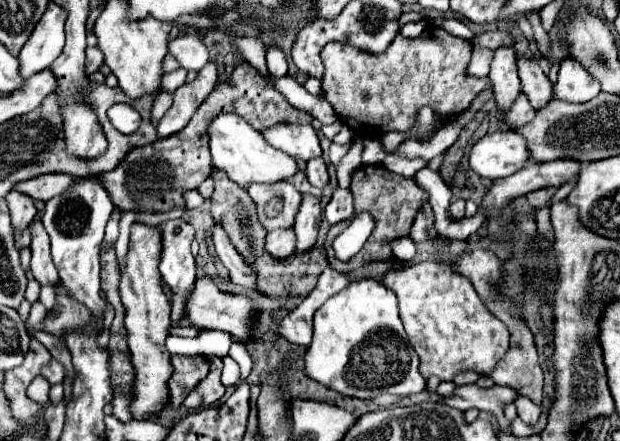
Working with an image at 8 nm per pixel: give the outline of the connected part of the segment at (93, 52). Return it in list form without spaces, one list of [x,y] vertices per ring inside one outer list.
[[[89,47],[89,49],[87,49],[87,61],[85,61],[85,73],[87,73],[87,75],[95,73],[95,71],[99,69],[101,61],[103,61],[101,49],[99,49],[99,47]]]

